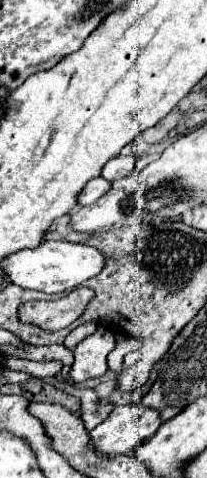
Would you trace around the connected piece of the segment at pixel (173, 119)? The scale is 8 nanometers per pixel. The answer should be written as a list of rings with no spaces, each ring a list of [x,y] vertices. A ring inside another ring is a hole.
[[[172,110],[166,118],[162,118],[156,126],[152,126],[152,128],[148,128],[148,130],[144,130],[142,132],[142,140],[144,142],[148,142],[148,144],[156,144],[156,142],[162,142],[166,136],[168,136],[168,132],[178,124],[178,120],[182,118],[182,114],[180,112],[176,112],[176,110]]]

